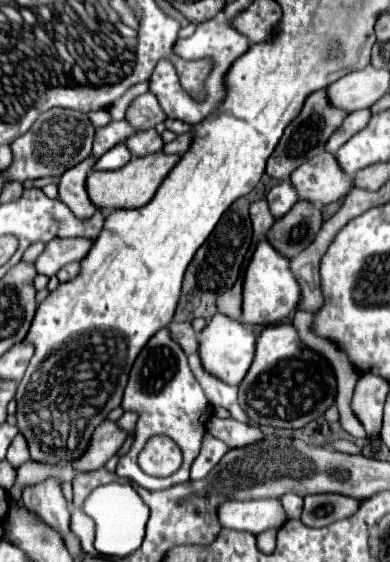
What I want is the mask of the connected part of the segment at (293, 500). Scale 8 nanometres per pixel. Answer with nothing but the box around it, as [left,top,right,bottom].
[281,493,303,519]

